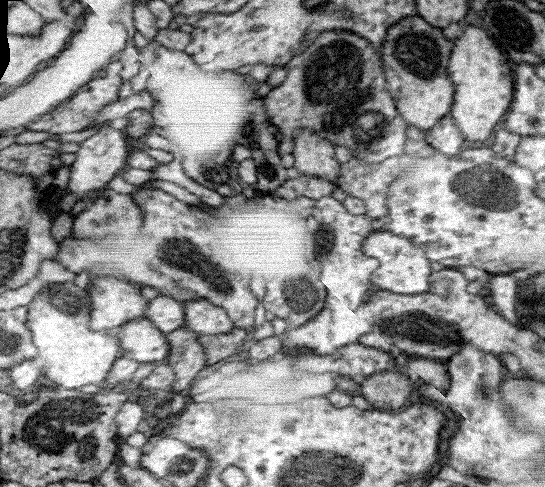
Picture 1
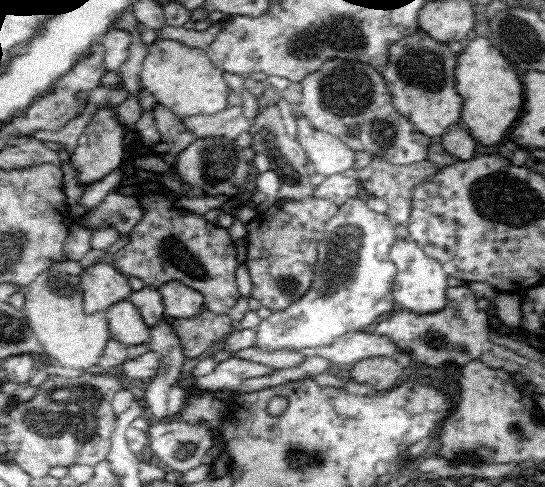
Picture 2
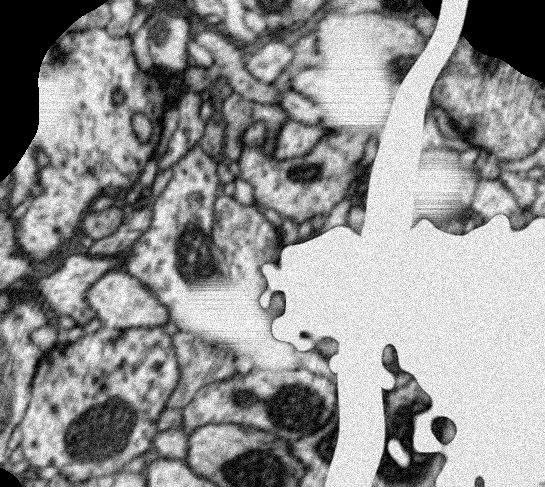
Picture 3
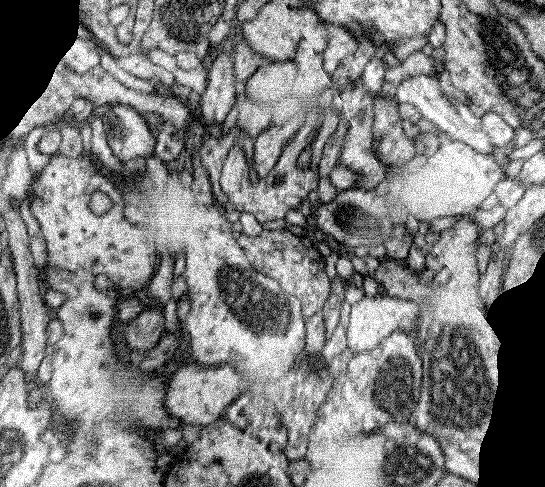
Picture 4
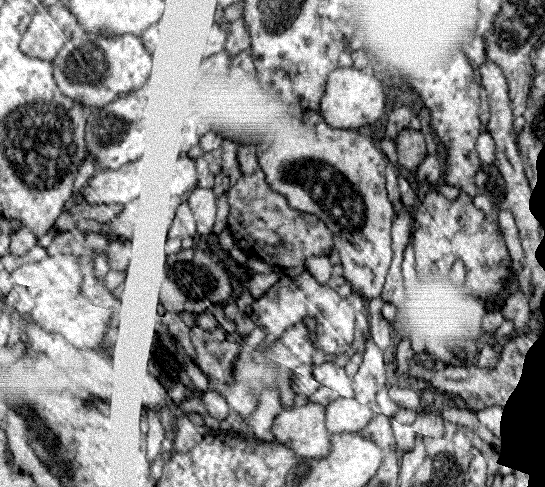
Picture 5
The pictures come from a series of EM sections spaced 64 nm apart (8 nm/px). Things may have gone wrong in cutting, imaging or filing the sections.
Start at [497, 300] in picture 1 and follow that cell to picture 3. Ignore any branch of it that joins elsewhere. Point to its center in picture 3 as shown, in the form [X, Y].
[45, 337]

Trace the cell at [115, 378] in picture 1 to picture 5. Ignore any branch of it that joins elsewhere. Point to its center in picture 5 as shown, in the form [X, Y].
[380, 430]

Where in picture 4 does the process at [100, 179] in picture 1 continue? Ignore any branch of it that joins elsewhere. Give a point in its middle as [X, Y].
[452, 118]

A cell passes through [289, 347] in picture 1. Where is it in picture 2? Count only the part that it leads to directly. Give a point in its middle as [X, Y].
[352, 286]

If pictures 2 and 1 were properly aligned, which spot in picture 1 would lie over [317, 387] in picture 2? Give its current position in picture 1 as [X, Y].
[332, 404]

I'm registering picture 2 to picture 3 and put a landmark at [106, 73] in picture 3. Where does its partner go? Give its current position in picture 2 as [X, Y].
[266, 460]

